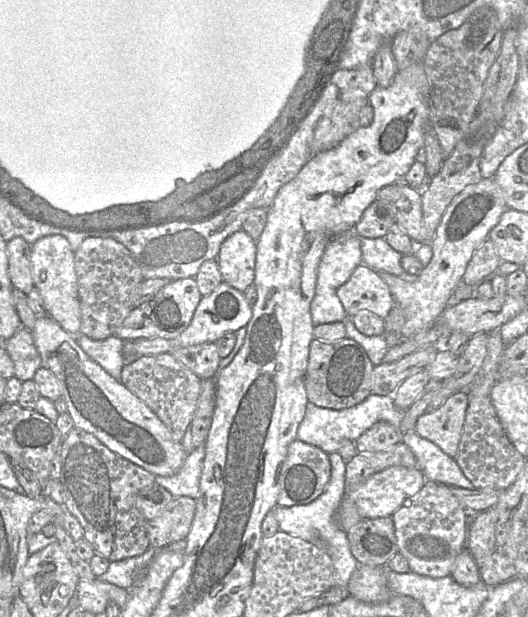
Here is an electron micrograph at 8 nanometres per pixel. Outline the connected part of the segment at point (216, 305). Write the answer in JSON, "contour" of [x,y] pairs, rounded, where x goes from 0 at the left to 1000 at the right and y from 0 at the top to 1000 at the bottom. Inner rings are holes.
{"contour":[[[419,457],[392,480],[384,480],[367,506],[358,528],[333,548],[263,548],[252,551],[256,577],[297,575],[318,572],[337,562],[402,556],[430,538],[445,538],[466,528],[477,512],[477,494],[470,491],[460,473]]]}

